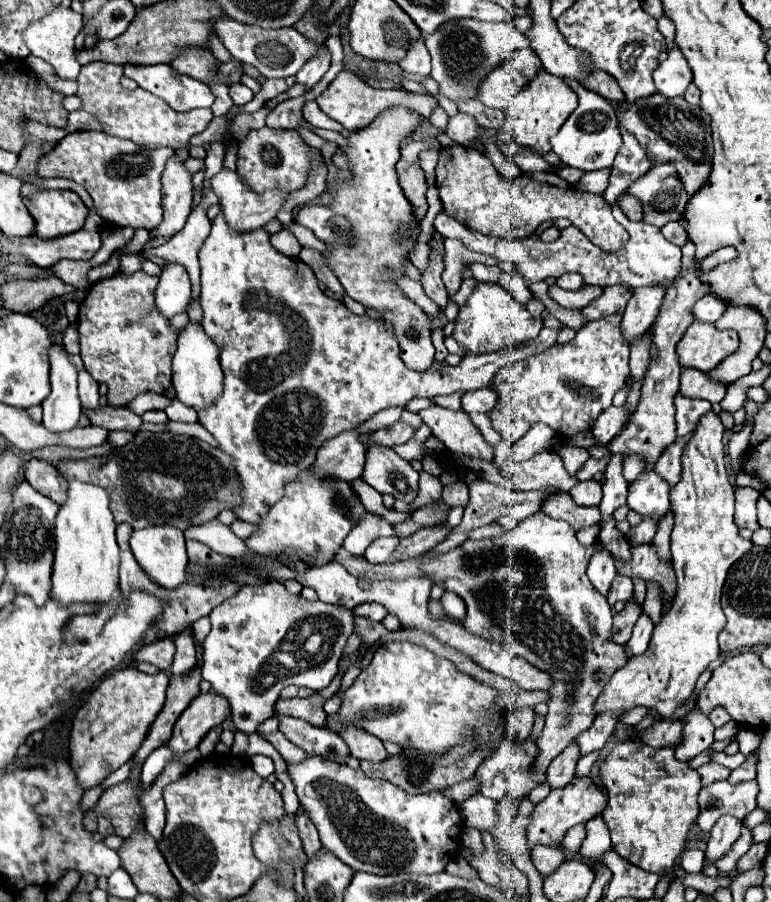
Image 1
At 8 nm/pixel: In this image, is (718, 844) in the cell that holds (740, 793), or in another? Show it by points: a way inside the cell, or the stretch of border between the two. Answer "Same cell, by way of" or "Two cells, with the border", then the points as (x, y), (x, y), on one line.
Two cells, with the border (707, 835), (710, 833), (711, 828), (714, 828), (715, 822), (724, 815), (731, 815), (743, 821)

